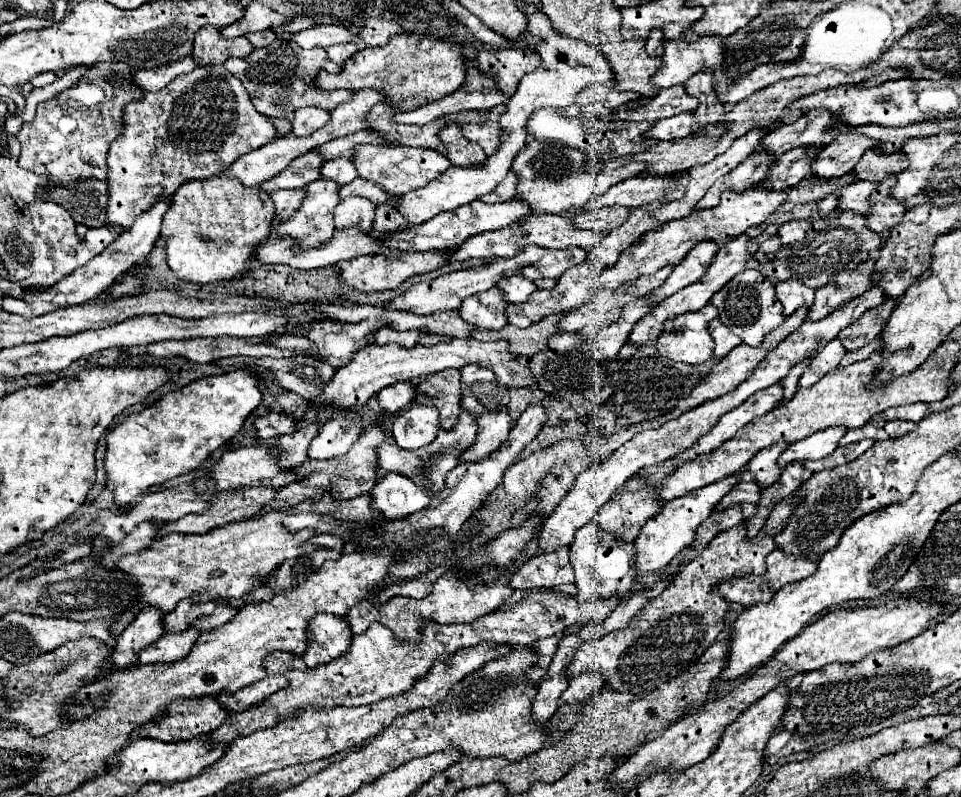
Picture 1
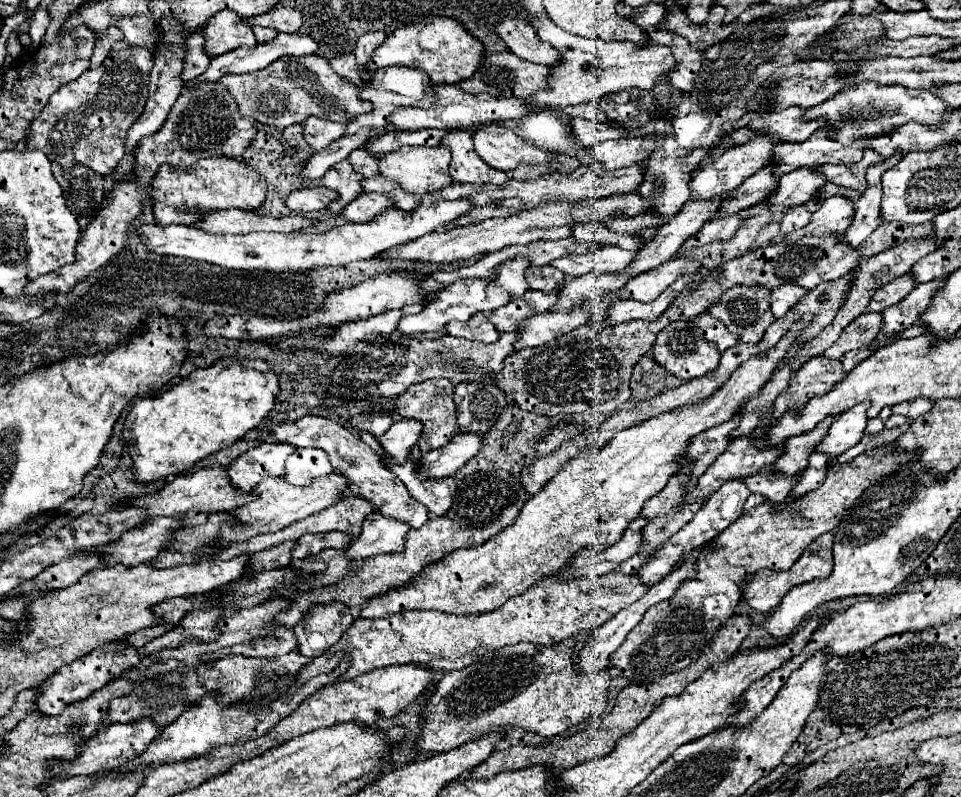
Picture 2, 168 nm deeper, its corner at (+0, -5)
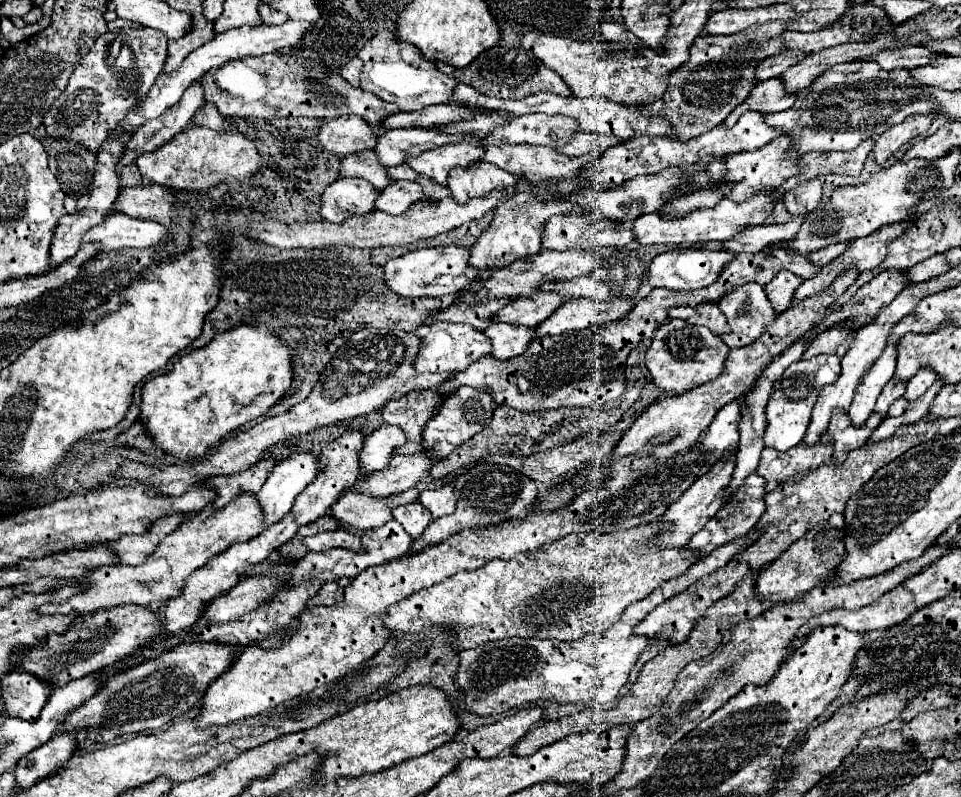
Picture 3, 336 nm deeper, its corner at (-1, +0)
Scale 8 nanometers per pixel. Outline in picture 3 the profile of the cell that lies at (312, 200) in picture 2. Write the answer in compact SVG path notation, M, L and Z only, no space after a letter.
M339 178L321 194L319 214L329 222L343 222L355 214L369 214L379 192L359 178Z

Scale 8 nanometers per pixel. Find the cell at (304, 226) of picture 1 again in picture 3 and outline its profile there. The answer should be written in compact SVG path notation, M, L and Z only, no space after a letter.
M371 150L353 152L341 158L339 168L341 178L365 178L369 184L375 186L375 190L383 190L391 184L391 180L385 174L385 166L379 166L379 160Z

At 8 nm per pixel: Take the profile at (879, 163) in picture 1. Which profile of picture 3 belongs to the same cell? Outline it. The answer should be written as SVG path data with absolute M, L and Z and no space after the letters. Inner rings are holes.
M867 138L853 150L847 152L815 152L807 154L801 166L801 174L789 178L781 190L791 190L793 186L799 186L803 182L809 182L823 174L847 174L847 176L859 176L865 160L871 152L875 142ZM795 182L795 184L793 184Z

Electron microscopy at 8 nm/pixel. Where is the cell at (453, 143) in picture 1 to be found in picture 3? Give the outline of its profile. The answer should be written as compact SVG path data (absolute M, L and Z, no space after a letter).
M477 160L465 168L455 168L449 174L449 190L457 202L467 202L467 198L487 196L491 190L507 190L515 186L513 174L499 170L499 166Z

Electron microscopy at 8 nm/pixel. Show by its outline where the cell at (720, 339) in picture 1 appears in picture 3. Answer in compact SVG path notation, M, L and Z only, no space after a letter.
M703 302L703 304L693 306L693 308L679 306L679 308L671 310L671 318L681 318L685 322L691 322L691 324L697 324L697 326L705 326L717 336L729 334L727 320L725 320L723 312L719 310L717 302Z

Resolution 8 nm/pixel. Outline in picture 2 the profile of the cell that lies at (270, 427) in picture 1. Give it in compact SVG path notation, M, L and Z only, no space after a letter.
M306 415L294 423L280 423L274 429L274 435L278 441L290 443L294 447L318 447L318 449L326 451L330 455L330 463L332 463L334 471L342 473L348 479L350 491L356 497L362 497L362 499L368 499L370 503L374 503L382 515L408 523L414 529L422 527L422 523L428 521L426 507L422 507L422 503L412 499L410 493L406 491L406 487L402 485L402 481L390 469L382 467L382 461L378 459L378 455L366 443L362 443L358 439L358 435L354 435L350 429L340 425L336 419Z

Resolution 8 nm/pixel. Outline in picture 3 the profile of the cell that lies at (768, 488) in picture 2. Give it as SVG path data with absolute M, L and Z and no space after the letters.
M825 436L823 442L815 450L803 450L801 446L793 446L787 452L775 452L775 450L763 450L759 468L755 470L759 476L763 476L767 482L785 482L789 478L795 478L795 474L811 472L815 466L827 462L831 458L833 450L829 448Z

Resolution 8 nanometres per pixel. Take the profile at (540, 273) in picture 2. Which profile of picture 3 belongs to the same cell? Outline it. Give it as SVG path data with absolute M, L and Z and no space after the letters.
M581 276L581 278L573 278L573 280L545 280L541 284L541 290L549 290L549 292L561 292L565 296L571 298L595 298L595 300L603 300L603 298L611 298L611 290L607 284L593 280L591 276Z

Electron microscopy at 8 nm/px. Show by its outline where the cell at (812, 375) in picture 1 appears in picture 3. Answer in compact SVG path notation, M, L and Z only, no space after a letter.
M819 354L811 360L799 360L791 364L785 370L785 374L773 384L773 392L765 406L765 416L767 416L767 428L763 436L765 446L773 450L789 450L797 446L803 440L803 434L807 432L811 410L817 404L821 390L827 384L833 384L839 378L839 374L841 374L841 366L837 356Z

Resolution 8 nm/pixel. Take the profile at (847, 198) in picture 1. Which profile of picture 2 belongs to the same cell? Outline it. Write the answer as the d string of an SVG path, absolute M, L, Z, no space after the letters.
M830 197L812 215L810 223L806 225L806 231L802 229L802 231L794 231L794 233L786 235L784 243L792 245L798 239L802 239L804 235L822 237L826 233L844 233L846 227L854 219L854 209L856 209L856 203L852 199L846 199L846 197Z

